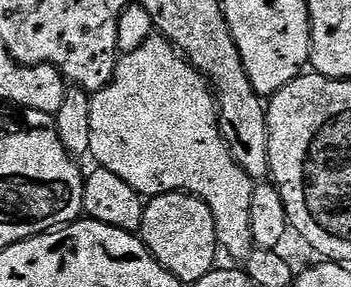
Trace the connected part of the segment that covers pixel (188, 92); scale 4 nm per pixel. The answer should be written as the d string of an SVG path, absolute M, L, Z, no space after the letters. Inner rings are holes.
M161 35L149 37L144 43L140 43L140 47L136 47L136 51L121 54L118 58L118 66L112 75L112 79L108 83L108 87L104 87L100 92L93 94L90 98L92 103L92 143L90 144L89 156L95 157L97 164L103 169L112 171L112 175L120 175L120 179L124 179L124 183L128 183L128 187L132 187L143 198L149 199L159 197L165 193L190 193L193 197L199 197L206 206L212 211L212 219L216 223L216 235L218 236L219 246L230 257L235 257L235 262L245 262L250 256L250 252L256 248L252 239L252 191L256 184L255 178L250 177L244 171L244 167L240 167L240 163L232 157L232 151L226 146L226 140L222 138L222 133L218 129L218 102L214 95L214 90L209 81L175 49L171 41L167 41Z

